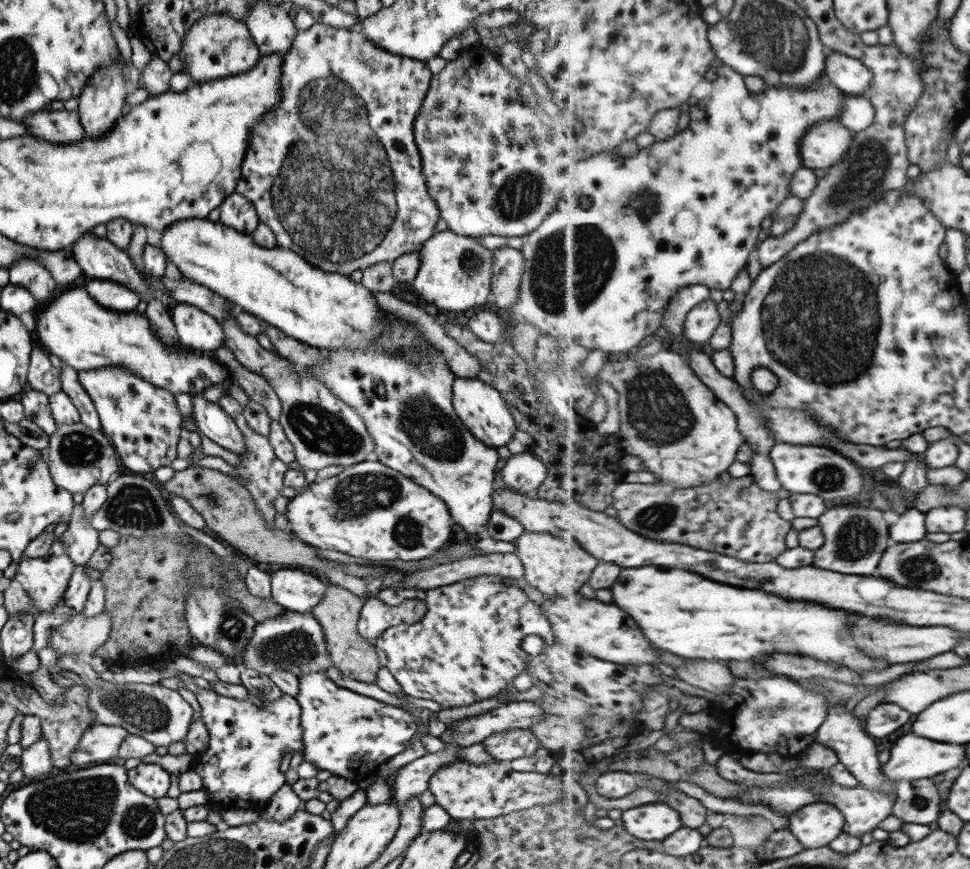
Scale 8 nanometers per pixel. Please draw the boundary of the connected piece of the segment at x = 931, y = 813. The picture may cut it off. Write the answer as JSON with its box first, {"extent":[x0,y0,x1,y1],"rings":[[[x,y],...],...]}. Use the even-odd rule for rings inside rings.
{"extent":[894,778,945,824],"rings":[[[931,778],[897,782],[896,796],[894,816],[903,822],[937,824],[945,796],[939,793]]]}

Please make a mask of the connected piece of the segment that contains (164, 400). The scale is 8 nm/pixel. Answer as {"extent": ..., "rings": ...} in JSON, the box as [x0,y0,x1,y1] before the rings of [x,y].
{"extent":[76,367,182,475],"rings":[[[121,367],[79,371],[76,377],[92,400],[100,430],[114,446],[125,468],[140,475],[169,467],[176,457],[176,444],[182,428],[182,417],[173,394],[137,378]]]}

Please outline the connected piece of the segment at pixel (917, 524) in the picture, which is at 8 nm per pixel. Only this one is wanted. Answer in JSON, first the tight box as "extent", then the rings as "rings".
{"extent":[890,510,928,543],"rings":[[[909,510],[903,516],[891,518],[890,538],[892,543],[917,542],[928,536],[925,514],[919,510]]]}

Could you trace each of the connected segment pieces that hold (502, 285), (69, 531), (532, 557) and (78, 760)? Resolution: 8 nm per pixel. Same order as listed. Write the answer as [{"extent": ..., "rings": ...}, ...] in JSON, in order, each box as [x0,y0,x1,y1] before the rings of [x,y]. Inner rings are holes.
[{"extent":[490,245,523,308],"rings":[[[507,245],[492,250],[490,293],[499,308],[509,308],[516,299],[523,259],[520,250]]]},{"extent":[59,504,99,566],"rings":[[[80,504],[72,507],[66,530],[59,537],[74,566],[85,566],[97,546],[99,531],[83,516]]]},{"extent":[513,530,599,598],"rings":[[[524,530],[523,534],[513,541],[513,548],[515,548],[513,553],[523,567],[525,582],[547,598],[567,595],[575,597],[581,593],[583,586],[589,583],[595,566],[599,564],[599,560],[585,550],[580,542],[555,538],[546,532]]]},{"extent":[70,724,128,766],"rings":[[[93,724],[81,735],[70,756],[75,766],[93,766],[93,762],[107,763],[116,756],[119,745],[128,732],[118,726]]]}]

